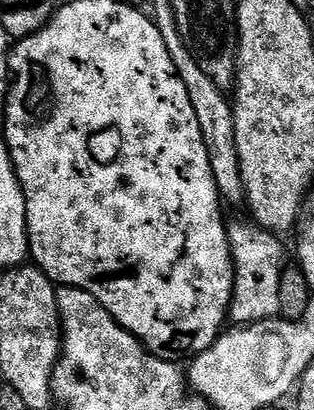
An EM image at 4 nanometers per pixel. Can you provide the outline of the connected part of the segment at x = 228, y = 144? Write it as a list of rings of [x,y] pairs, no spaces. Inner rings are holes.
[[[173,23],[160,24],[159,32],[162,39],[173,57],[174,67],[178,71],[186,92],[189,93],[189,101],[197,113],[197,121],[201,127],[202,140],[205,141],[206,153],[209,155],[210,168],[213,169],[214,180],[217,181],[220,196],[230,205],[240,205],[246,200],[244,193],[244,181],[240,175],[240,159],[237,157],[235,114],[232,104],[224,97],[226,95],[222,88],[201,69],[198,58],[185,42],[179,32],[179,28]],[[230,202],[230,203],[229,203]]]

